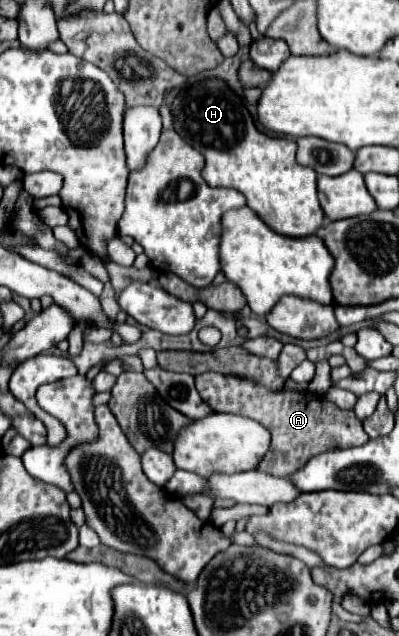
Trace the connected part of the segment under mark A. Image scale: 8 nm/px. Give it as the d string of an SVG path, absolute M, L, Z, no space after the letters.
M205 372L195 376L195 384L201 398L215 412L231 412L253 418L271 432L271 440L275 442L275 452L267 452L263 460L257 464L257 470L263 470L271 476L293 474L307 458L311 458L311 454L321 454L333 448L363 446L369 440L361 420L355 416L353 410L339 410L335 404L321 400L311 392L295 392L295 390L269 392L247 380L215 372Z

